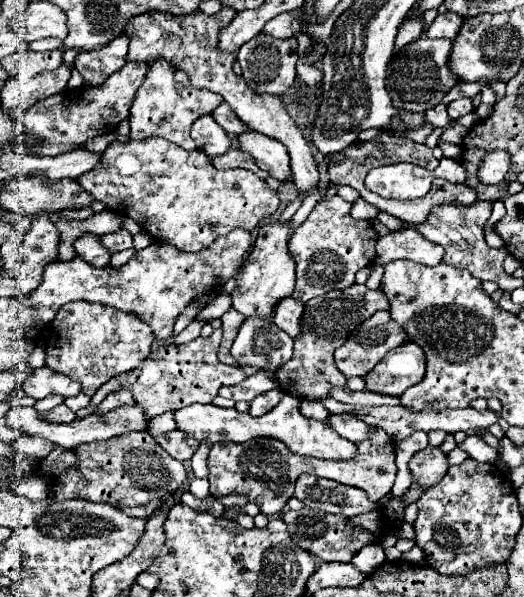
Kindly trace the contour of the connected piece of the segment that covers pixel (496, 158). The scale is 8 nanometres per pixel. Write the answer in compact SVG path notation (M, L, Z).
M492 151L484 157L484 161L478 169L478 177L482 183L498 183L506 175L506 169L508 169L506 165L502 167L502 153Z

